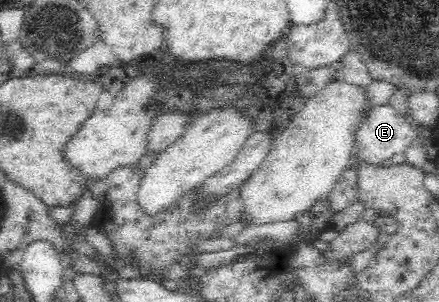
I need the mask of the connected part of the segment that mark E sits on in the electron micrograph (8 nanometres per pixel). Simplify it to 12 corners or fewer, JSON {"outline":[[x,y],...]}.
{"outline":[[389,103],[355,132],[359,161],[381,164],[417,140]]}

